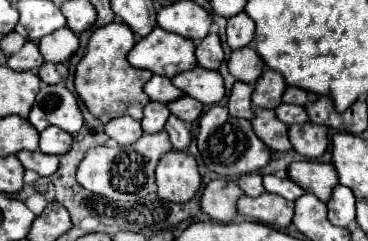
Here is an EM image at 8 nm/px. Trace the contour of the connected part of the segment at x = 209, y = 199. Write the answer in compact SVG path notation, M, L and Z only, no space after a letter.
M218 178L218 180L212 180L204 188L202 198L200 198L200 206L212 220L216 220L216 222L230 222L230 220L236 218L234 206L236 206L236 200L242 194L244 192L240 192L236 182Z

